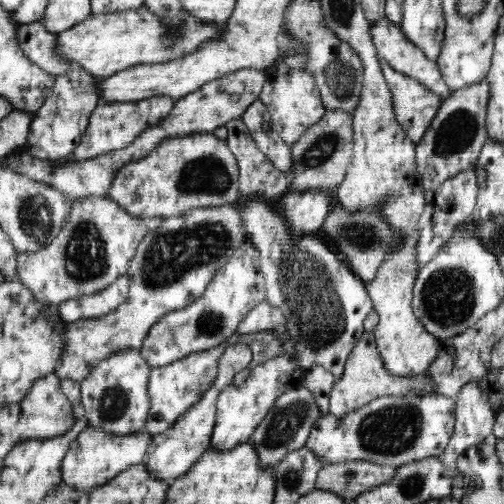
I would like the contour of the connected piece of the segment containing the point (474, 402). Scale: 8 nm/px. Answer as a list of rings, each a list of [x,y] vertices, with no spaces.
[[[476,380],[466,382],[455,398],[455,428],[439,456],[449,471],[457,468],[458,456],[467,448],[485,442],[493,436],[495,410]]]

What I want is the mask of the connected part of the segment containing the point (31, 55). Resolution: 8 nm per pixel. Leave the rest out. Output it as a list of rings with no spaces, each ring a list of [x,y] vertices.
[[[36,21],[28,24],[18,24],[17,43],[20,50],[41,69],[54,75],[55,77],[76,68],[71,62],[66,62],[55,54],[53,44],[57,33],[48,32],[48,29]]]

